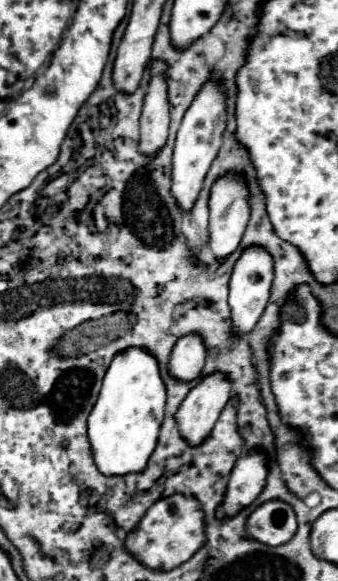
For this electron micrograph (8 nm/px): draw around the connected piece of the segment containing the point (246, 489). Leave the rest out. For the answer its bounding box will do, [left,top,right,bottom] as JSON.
[216,451,266,519]

